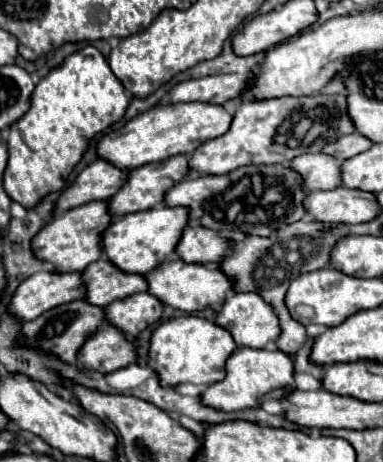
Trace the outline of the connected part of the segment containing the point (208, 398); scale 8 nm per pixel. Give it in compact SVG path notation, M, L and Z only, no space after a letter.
M240 347L226 361L226 379L214 383L208 391L202 393L202 403L222 411L238 411L260 405L260 399L268 393L280 391L288 393L288 389L296 389L294 383L294 361L288 353L280 349L248 349Z

